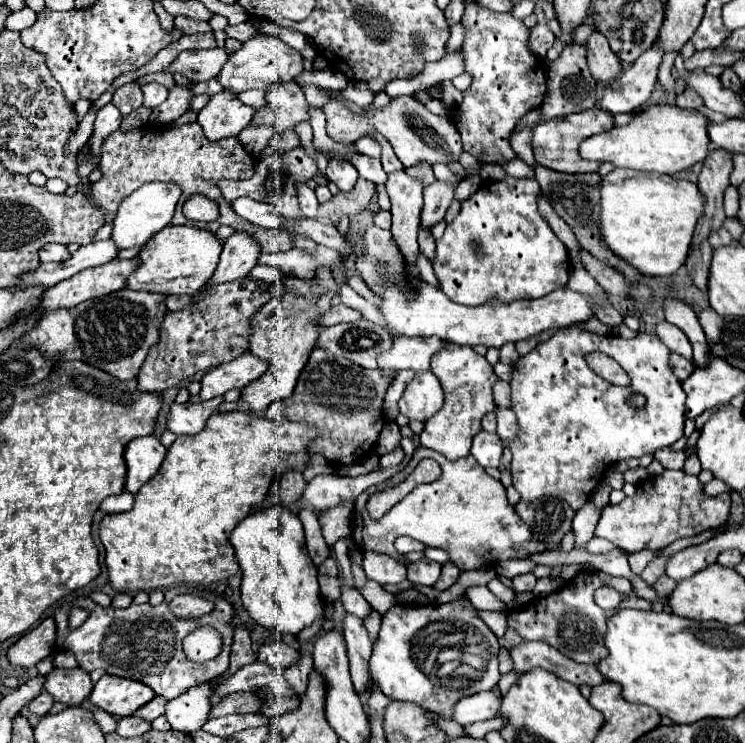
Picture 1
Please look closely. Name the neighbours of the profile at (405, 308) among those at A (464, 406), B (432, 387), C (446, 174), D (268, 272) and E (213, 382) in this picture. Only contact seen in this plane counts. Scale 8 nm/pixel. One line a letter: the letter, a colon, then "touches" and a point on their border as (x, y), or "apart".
A: touches (460, 344)
B: apart
C: apart
D: apart
E: apart

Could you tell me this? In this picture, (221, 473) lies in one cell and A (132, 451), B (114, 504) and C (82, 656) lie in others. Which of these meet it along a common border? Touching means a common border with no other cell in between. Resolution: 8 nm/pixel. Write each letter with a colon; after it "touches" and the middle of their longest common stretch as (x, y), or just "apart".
A: touches (154, 475)
B: touches (123, 511)
C: touches (187, 584)

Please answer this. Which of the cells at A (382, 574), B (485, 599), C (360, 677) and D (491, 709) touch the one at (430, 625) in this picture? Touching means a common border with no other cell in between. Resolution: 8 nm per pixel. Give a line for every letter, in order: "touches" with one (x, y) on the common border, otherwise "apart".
A: apart
B: touches (471, 602)
C: touches (369, 660)
D: touches (467, 696)

